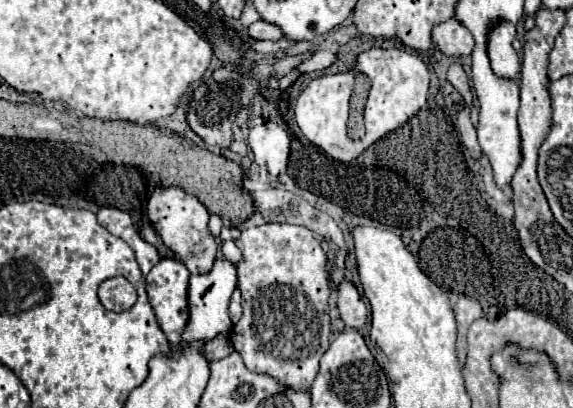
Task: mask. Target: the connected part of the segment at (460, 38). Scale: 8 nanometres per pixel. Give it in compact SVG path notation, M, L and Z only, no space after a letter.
M456 19L436 25L432 31L432 41L438 51L442 51L450 57L456 57L456 59L468 57L474 49L472 33L468 33L468 29L464 25L460 25L460 21L456 21Z

